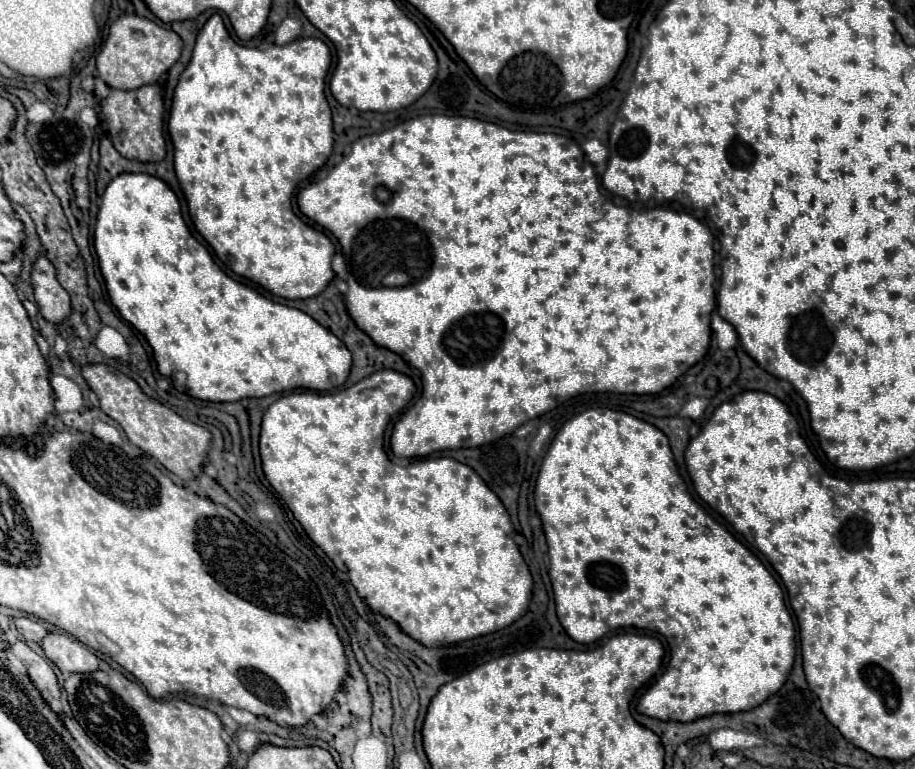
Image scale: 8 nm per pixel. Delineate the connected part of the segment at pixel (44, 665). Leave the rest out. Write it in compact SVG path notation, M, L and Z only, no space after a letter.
M17 641L15 645L11 645L11 651L23 661L23 665L27 667L27 675L39 689L47 689L55 699L61 697L61 687L57 683L57 677L43 657L31 651L23 641Z

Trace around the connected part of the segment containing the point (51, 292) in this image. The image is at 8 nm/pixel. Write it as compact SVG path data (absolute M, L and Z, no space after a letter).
M47 257L37 259L31 281L41 315L49 323L63 323L71 315L71 299L69 293L59 285L57 271Z

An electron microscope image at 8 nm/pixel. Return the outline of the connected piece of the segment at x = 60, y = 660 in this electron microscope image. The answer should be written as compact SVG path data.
M49 633L41 647L61 673L93 673L101 669L101 659L77 639L63 633Z

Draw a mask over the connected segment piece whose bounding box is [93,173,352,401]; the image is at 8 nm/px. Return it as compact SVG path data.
M121 173L121 175L117 175L107 185L107 189L103 193L97 223L95 223L93 243L95 243L95 251L97 251L97 257L99 257L99 267L101 267L111 303L119 309L119 313L125 321L129 321L137 331L141 331L145 335L145 339L153 347L153 355L155 355L159 373L165 375L165 377L171 377L173 383L181 391L189 389L191 397L197 397L197 399L203 399L203 401L239 401L243 397L265 397L265 395L271 395L271 393L277 393L277 391L297 389L297 387L313 389L313 391L327 391L327 385L329 385L329 391L331 391L331 389L345 383L345 379L349 375L349 369L352 367L352 355L349 353L349 349L345 347L345 343L339 341L329 329L319 325L307 313L303 313L295 307L275 303L275 301L267 299L265 295L261 295L259 291L255 291L253 287L249 287L245 283L239 283L233 277L229 277L215 263L209 249L191 235L191 231L189 231L189 227L187 227L187 223L181 215L181 203L177 199L177 195L171 191L171 187L163 179L147 175L147 173Z

